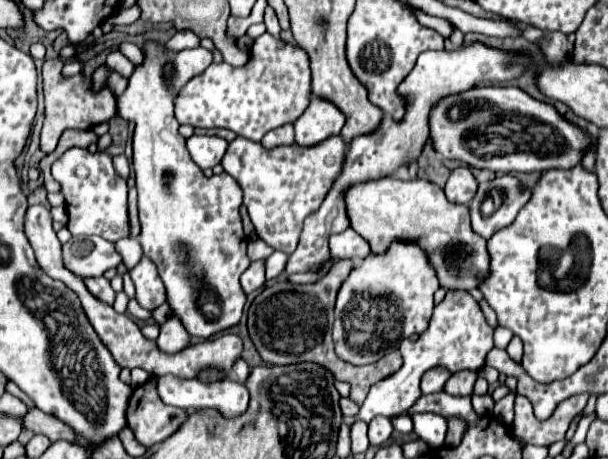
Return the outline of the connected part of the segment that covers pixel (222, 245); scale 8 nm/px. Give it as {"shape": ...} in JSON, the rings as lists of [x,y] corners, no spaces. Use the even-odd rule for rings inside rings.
{"shape":[[[147,40],[143,46],[143,64],[135,66],[127,90],[117,100],[117,112],[121,118],[135,120],[133,132],[133,170],[139,190],[139,242],[143,252],[159,270],[159,276],[167,290],[167,300],[175,316],[181,318],[185,330],[191,336],[209,338],[221,330],[239,324],[245,306],[245,292],[239,284],[239,276],[251,264],[247,256],[248,237],[243,234],[239,206],[241,188],[226,172],[206,177],[201,168],[191,160],[185,140],[179,136],[179,122],[173,114],[177,92],[189,82],[191,76],[205,72],[213,62],[211,52],[169,52],[163,44]]]}

